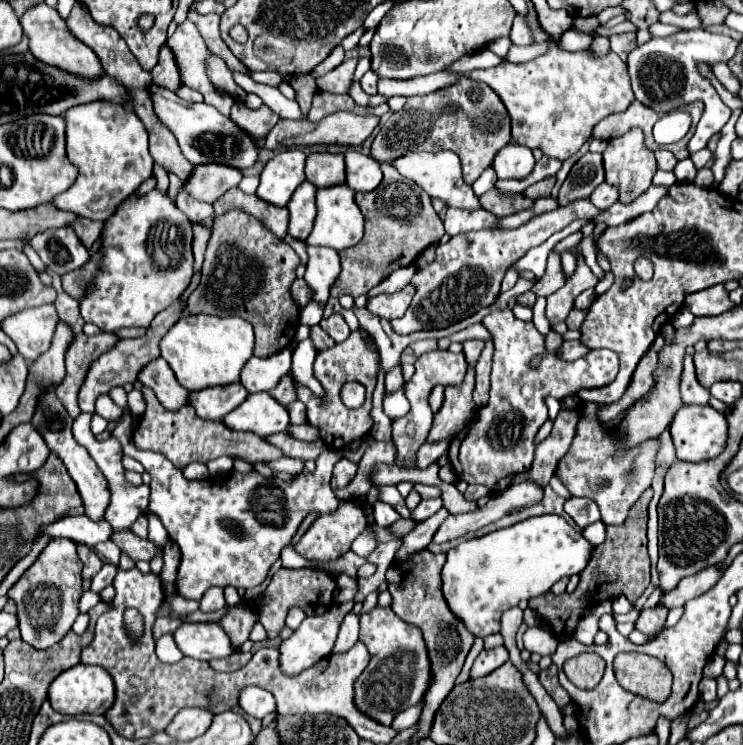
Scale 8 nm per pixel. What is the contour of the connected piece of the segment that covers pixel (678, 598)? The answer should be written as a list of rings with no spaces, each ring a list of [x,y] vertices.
[[[708,566],[706,570],[702,570],[702,572],[694,574],[694,576],[688,576],[684,580],[680,580],[680,584],[674,590],[670,590],[670,592],[666,592],[662,596],[662,604],[668,606],[668,608],[682,606],[684,602],[688,602],[688,600],[692,600],[692,598],[708,592],[708,588],[712,588],[722,574],[724,574],[722,568]]]

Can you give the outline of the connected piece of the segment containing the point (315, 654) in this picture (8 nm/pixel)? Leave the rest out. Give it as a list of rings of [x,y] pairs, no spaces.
[[[348,601],[346,604],[340,604],[340,606],[332,606],[328,612],[320,614],[320,616],[308,616],[304,618],[304,622],[300,624],[300,628],[288,638],[282,642],[280,646],[280,666],[284,670],[284,674],[288,676],[294,676],[298,672],[302,672],[304,668],[312,666],[314,662],[322,660],[324,656],[330,656],[334,644],[336,644],[336,638],[338,638],[338,632],[340,632],[340,624],[344,620],[344,616],[353,609],[355,602]]]

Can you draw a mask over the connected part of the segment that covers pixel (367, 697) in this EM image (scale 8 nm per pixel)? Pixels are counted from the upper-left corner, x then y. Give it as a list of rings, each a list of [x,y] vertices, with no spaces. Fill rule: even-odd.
[[[376,606],[360,616],[360,642],[366,644],[370,652],[370,664],[356,678],[354,684],[354,704],[368,718],[378,724],[390,726],[396,714],[420,702],[420,696],[428,690],[428,680],[432,678],[432,666],[428,662],[428,648],[424,644],[422,632],[408,622],[402,622],[392,608]]]

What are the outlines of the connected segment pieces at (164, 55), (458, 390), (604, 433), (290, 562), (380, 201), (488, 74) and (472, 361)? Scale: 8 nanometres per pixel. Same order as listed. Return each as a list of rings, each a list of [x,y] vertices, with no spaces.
[[[164,44],[164,48],[160,48],[158,64],[154,66],[154,70],[150,74],[152,74],[154,84],[160,84],[160,88],[172,88],[172,92],[176,92],[182,86],[180,66],[176,62],[174,52],[168,48],[168,44]]]
[[[468,368],[466,378],[460,386],[450,386],[444,392],[444,404],[434,414],[432,430],[426,442],[438,442],[454,438],[462,428],[470,424],[476,414],[476,404],[472,400],[474,390],[474,368]]]
[[[582,402],[580,420],[576,424],[576,436],[566,452],[564,460],[560,460],[556,468],[556,476],[568,488],[572,496],[592,498],[602,514],[604,524],[622,524],[628,516],[632,504],[640,498],[640,494],[652,484],[652,476],[656,470],[656,452],[660,440],[648,440],[644,444],[626,448],[626,436],[616,428],[604,426],[598,418],[598,410],[602,404]]]
[[[288,544],[288,548],[284,548],[284,552],[282,552],[282,566],[284,568],[306,568],[306,566],[310,566],[310,568],[316,568],[314,564],[310,564],[308,560],[304,560],[296,550],[294,550],[294,544]]]
[[[384,162],[382,172],[384,180],[376,190],[356,194],[356,204],[364,214],[366,230],[364,238],[354,248],[340,252],[342,272],[330,292],[336,298],[342,294],[350,294],[354,298],[366,294],[370,288],[380,284],[380,280],[388,278],[390,272],[414,264],[422,250],[444,236],[442,220],[432,208],[430,196],[416,182],[400,176],[392,164]]]
[[[552,46],[544,56],[534,58],[524,64],[512,64],[504,60],[502,64],[488,70],[472,70],[456,74],[450,70],[416,76],[410,80],[378,80],[378,94],[392,96],[416,96],[430,94],[448,84],[454,84],[462,78],[480,80],[488,84],[504,102],[512,118],[512,140],[528,148],[540,148],[546,156],[558,160],[570,158],[592,134],[592,128],[604,120],[604,116],[624,112],[632,104],[634,94],[630,90],[630,80],[622,60],[610,52],[608,56],[596,58],[590,52],[564,52]]]
[[[466,340],[466,342],[464,342],[466,362],[468,362],[470,366],[476,366],[482,350],[484,350],[484,342],[482,342],[482,340]]]

